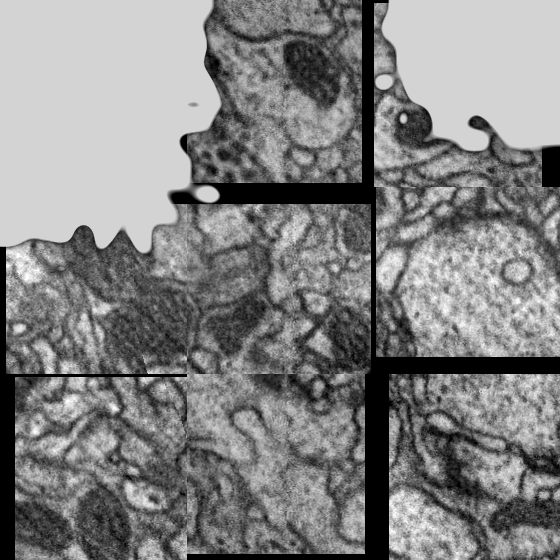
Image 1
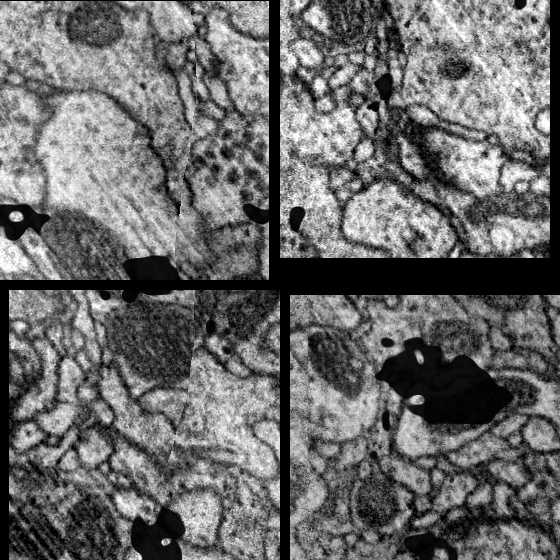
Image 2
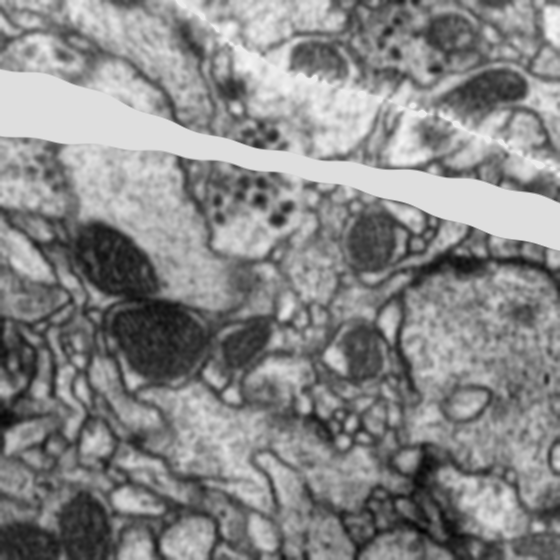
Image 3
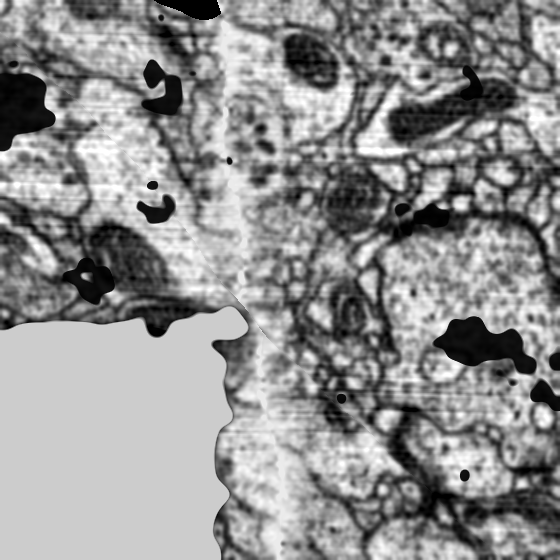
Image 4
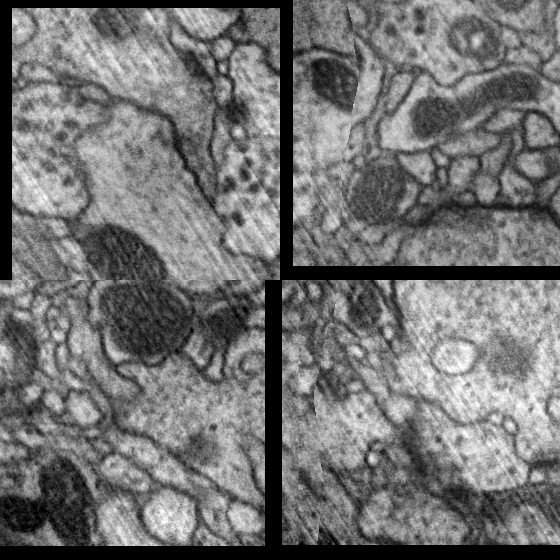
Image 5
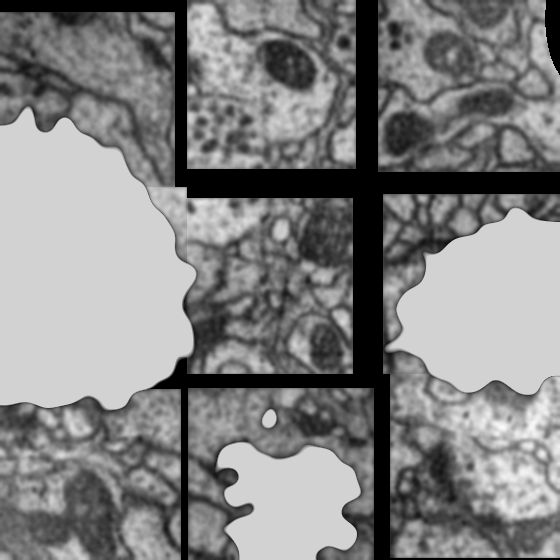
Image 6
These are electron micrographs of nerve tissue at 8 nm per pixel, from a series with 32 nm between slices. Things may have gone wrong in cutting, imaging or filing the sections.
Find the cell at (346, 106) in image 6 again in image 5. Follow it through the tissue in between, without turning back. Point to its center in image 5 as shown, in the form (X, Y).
(400, 85)

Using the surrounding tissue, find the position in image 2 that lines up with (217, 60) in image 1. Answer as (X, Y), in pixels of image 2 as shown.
(220, 59)

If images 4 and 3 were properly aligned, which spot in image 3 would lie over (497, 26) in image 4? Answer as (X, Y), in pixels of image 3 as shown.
(509, 16)

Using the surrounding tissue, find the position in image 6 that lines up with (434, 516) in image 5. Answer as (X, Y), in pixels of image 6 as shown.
(465, 544)

